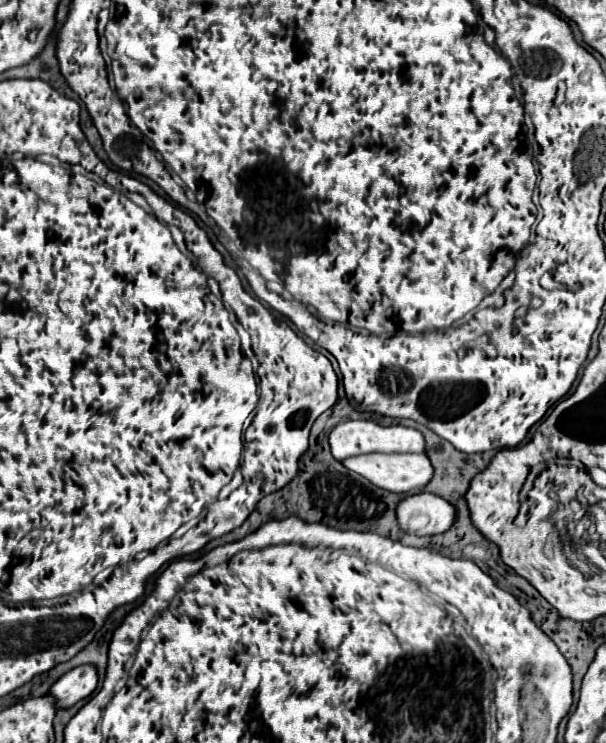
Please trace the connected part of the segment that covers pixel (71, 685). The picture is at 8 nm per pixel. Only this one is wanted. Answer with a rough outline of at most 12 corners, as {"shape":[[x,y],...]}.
{"shape":[[93,665],[59,677],[49,695],[69,709],[97,687]]}

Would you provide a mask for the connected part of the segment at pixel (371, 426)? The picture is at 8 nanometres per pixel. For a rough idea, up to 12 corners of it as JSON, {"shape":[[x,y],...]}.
{"shape":[[339,423],[329,433],[337,461],[363,453],[423,453],[403,425]]}

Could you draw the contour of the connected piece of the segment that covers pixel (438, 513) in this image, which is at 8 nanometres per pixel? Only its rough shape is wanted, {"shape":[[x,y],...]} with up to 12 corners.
{"shape":[[433,493],[405,495],[395,509],[405,533],[437,535],[455,509]]}

